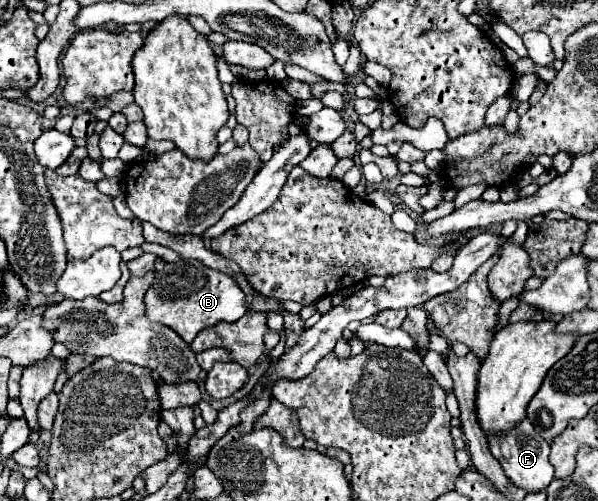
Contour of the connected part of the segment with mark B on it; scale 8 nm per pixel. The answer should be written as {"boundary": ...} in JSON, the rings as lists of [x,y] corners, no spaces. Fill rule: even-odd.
{"boundary":[[[199,260],[165,264],[161,272],[155,272],[155,278],[145,294],[145,306],[149,320],[173,328],[187,344],[191,344],[201,330],[219,322],[235,322],[247,312],[245,294],[235,278],[203,266]]]}

